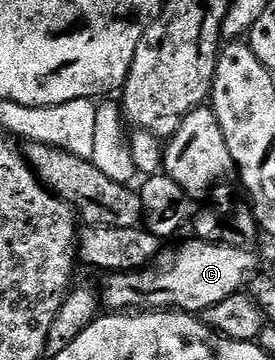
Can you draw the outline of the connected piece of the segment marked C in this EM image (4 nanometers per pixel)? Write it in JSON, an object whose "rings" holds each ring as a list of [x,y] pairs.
{"rings":[[[190,239],[178,249],[166,248],[152,265],[146,265],[144,269],[138,269],[135,273],[112,274],[105,290],[100,290],[99,297],[109,311],[180,311],[186,315],[201,315],[206,309],[215,307],[215,303],[223,303],[223,299],[246,288],[245,280],[257,265],[256,255],[247,250],[235,245],[212,245],[209,241]]]}

